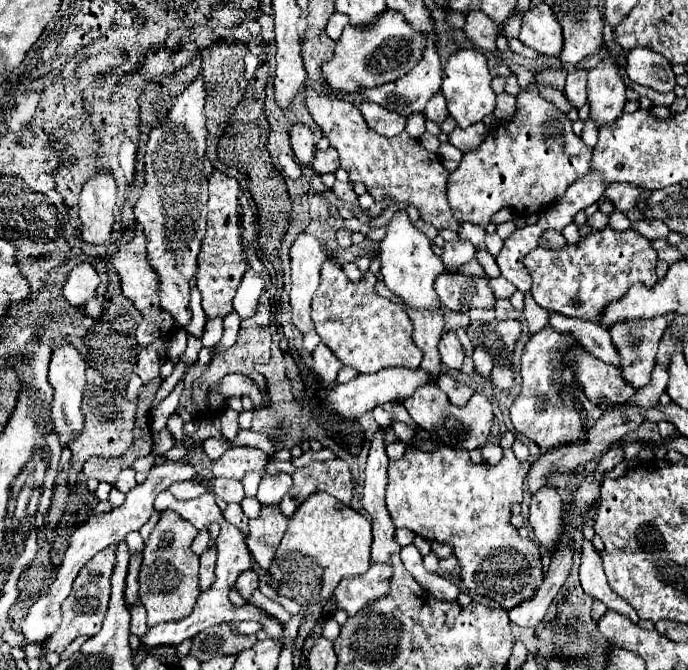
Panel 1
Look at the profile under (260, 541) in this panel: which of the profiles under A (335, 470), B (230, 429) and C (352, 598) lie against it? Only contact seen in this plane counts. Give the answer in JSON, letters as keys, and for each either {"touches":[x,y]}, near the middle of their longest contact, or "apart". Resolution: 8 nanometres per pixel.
{"A":{"touches":[282,511]},"B":"apart","C":"apart"}

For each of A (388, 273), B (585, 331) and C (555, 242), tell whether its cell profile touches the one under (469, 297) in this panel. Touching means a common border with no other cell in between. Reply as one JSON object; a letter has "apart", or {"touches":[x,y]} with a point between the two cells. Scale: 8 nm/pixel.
{"A":{"touches":[434,287]},"B":"apart","C":"apart"}

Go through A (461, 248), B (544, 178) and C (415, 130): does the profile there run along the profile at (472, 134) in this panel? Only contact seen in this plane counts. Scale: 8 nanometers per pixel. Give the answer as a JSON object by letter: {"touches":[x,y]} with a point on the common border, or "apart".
{"A":"apart","B":{"touches":[478,145]},"C":"apart"}

